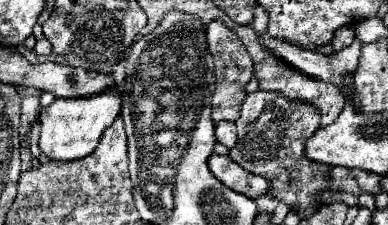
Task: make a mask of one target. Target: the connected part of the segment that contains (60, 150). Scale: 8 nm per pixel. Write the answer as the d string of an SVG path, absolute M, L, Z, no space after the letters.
M114 86L114 88L108 88L108 92L100 92L96 96L86 96L86 98L76 98L76 100L56 98L48 108L42 108L40 112L40 122L42 122L40 150L50 160L78 160L78 158L88 156L98 146L104 130L120 114L122 94L118 88L120 86Z

